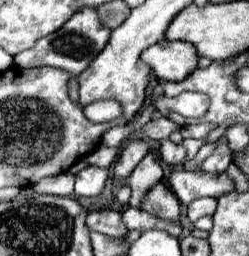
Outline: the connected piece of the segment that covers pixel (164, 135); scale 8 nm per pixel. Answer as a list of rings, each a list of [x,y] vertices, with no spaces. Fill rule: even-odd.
[[[158,117],[158,119],[152,119],[148,121],[144,127],[142,127],[142,133],[150,139],[156,139],[156,141],[162,141],[162,139],[168,139],[170,133],[178,131],[180,127],[174,125],[170,119],[166,117]]]

